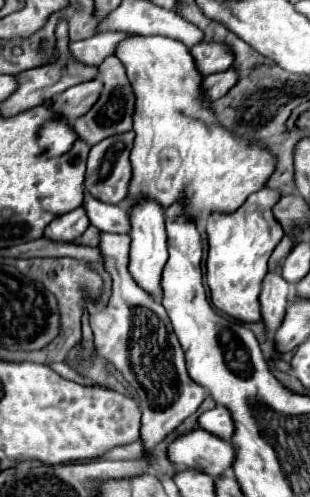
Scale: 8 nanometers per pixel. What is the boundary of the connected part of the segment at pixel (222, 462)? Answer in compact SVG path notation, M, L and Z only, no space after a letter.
M193 429L179 435L167 449L167 457L175 465L185 465L189 469L199 469L211 477L221 475L233 463L233 447L217 439L215 435Z

